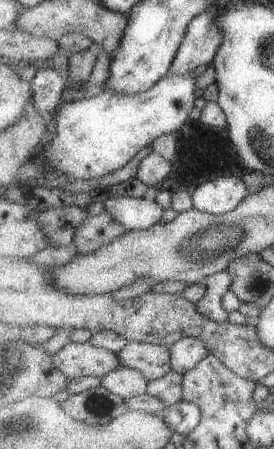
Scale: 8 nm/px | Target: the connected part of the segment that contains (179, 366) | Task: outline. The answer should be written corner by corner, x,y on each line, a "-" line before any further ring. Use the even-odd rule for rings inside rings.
193,336
181,338
170,347
172,351
172,369
185,375
195,369
197,364
211,354
209,346

